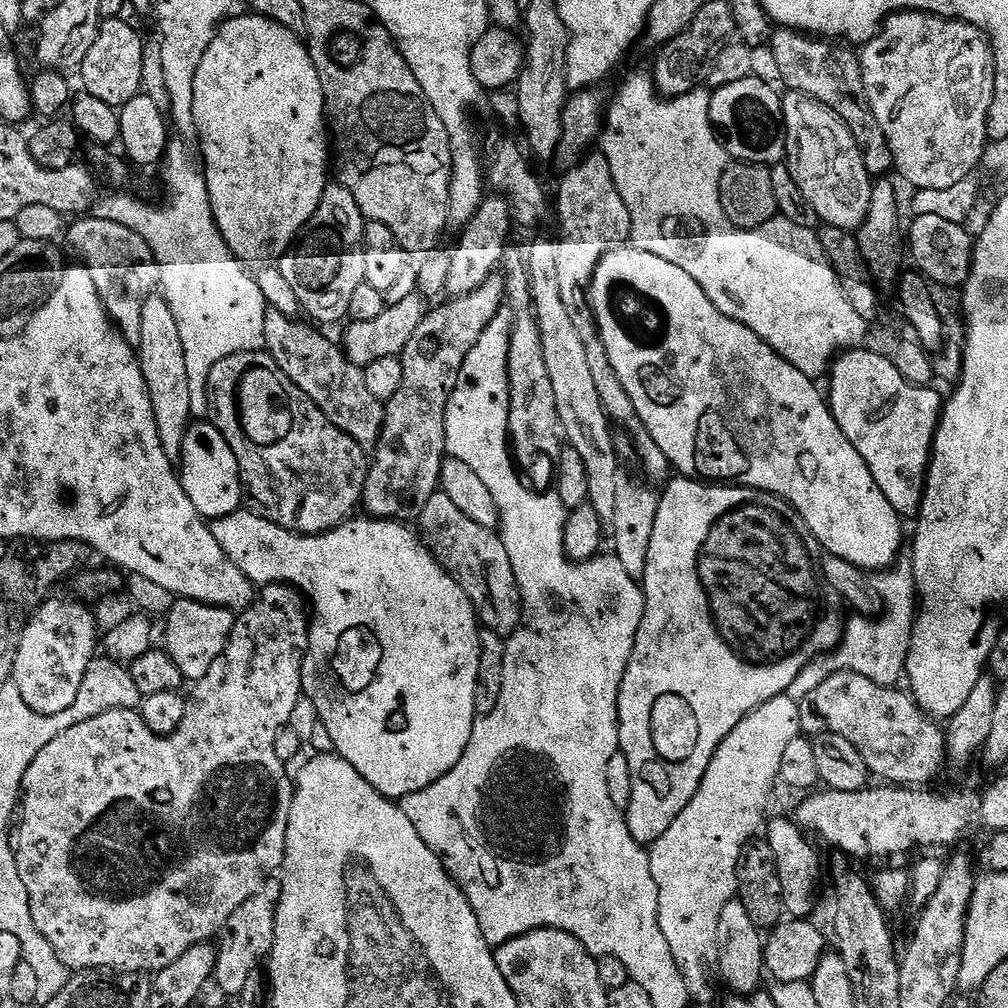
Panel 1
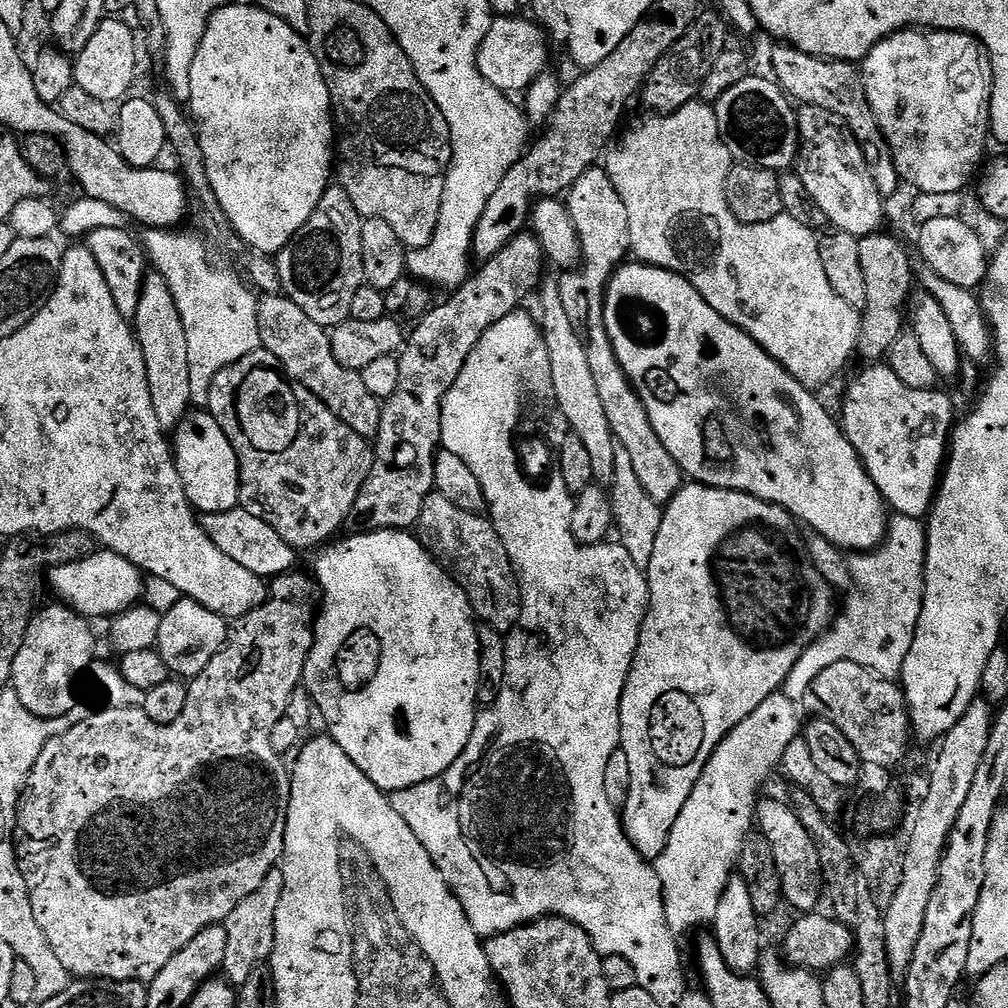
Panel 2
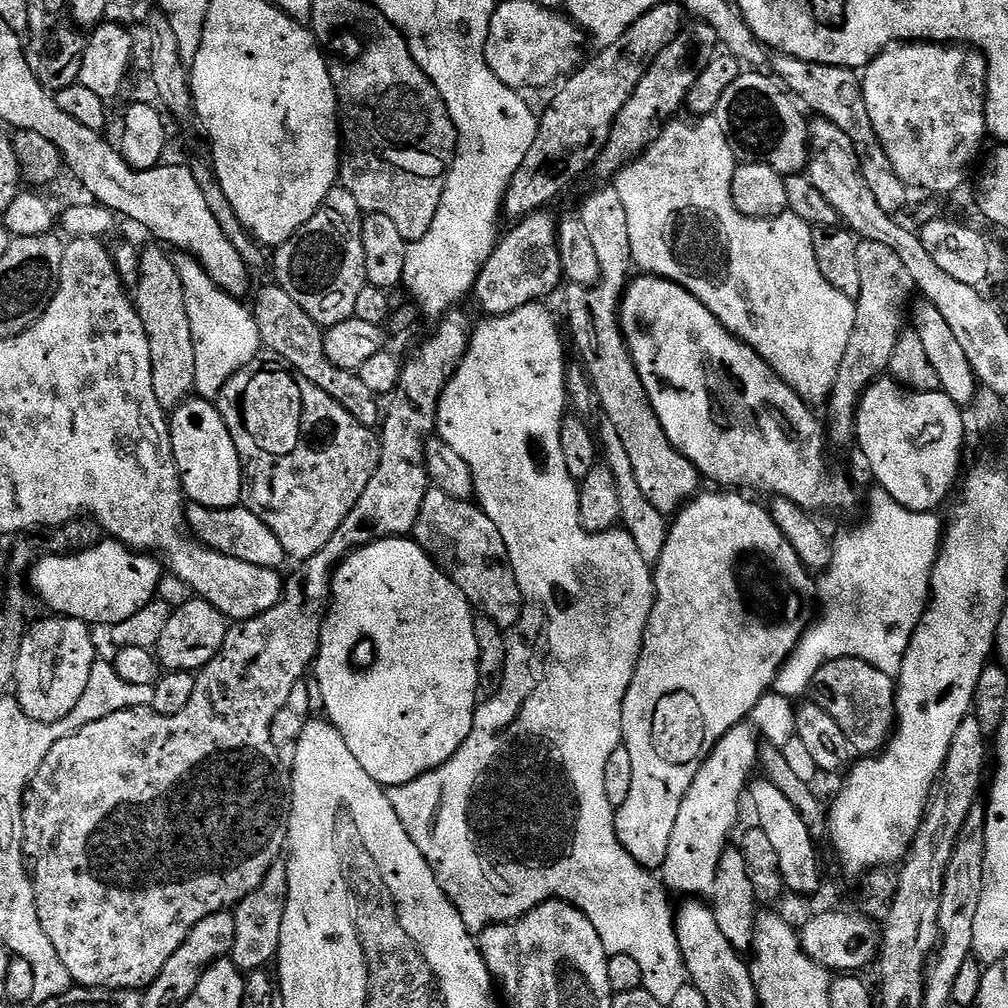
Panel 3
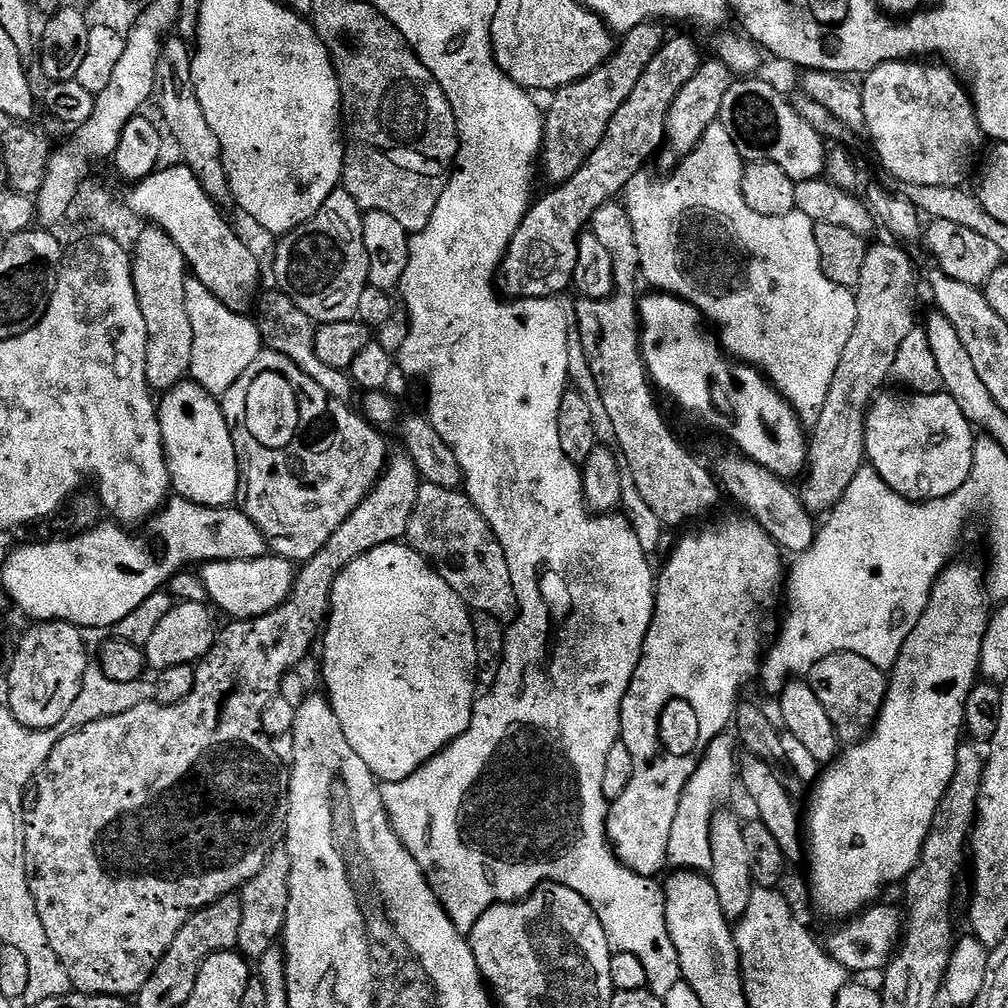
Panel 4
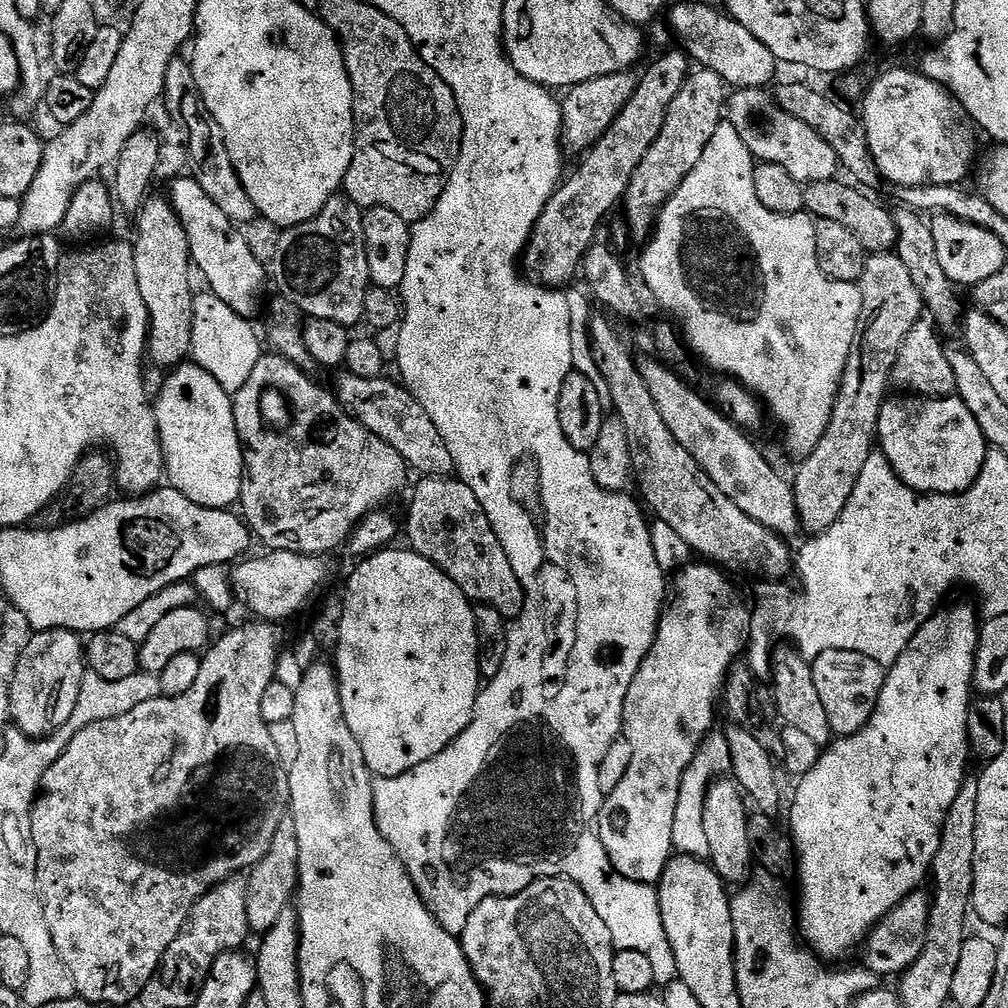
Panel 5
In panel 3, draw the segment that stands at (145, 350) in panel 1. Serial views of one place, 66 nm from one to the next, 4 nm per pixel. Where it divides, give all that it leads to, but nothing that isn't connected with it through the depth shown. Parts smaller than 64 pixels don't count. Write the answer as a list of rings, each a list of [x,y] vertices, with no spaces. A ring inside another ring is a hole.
[[[155,247],[140,252],[140,274],[134,285],[134,303],[150,342],[150,370],[154,374],[154,395],[158,397],[158,406],[175,410],[193,395],[196,387],[194,334],[190,334],[190,314],[186,314],[182,278],[178,278],[172,256],[163,247]]]

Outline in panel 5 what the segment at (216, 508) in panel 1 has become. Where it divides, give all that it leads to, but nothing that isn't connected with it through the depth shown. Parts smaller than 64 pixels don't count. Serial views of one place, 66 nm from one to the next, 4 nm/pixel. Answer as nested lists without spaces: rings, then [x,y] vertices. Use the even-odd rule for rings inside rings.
[[[185,362],[165,376],[168,377],[160,388],[160,397],[155,397],[154,407],[167,483],[186,494],[190,502],[198,502],[198,506],[231,509],[239,501],[244,485],[244,449],[240,447],[240,435],[234,422],[233,397],[218,386],[214,374],[202,370],[195,362]]]

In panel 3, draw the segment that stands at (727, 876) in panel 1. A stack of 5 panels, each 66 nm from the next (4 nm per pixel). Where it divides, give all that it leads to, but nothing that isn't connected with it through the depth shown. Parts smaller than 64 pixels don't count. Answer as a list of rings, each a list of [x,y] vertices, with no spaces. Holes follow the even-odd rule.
[[[769,691],[754,706],[754,710],[750,717],[750,723],[745,722],[743,724],[734,725],[733,728],[731,728],[730,731],[716,743],[714,750],[706,758],[706,762],[702,762],[698,774],[694,774],[694,782],[690,782],[690,790],[686,790],[686,798],[682,798],[682,806],[678,809],[678,818],[674,822],[674,834],[670,834],[670,850],[666,850],[666,862],[662,869],[662,883],[669,893],[675,894],[675,892],[681,892],[681,897],[684,898],[708,898],[712,895],[712,891],[714,890],[714,878],[716,877],[716,871],[718,870],[718,862],[722,858],[725,848],[729,847],[731,840],[728,839],[731,838],[732,831],[735,830],[736,823],[740,820],[740,799],[742,799],[743,796],[745,799],[746,793],[750,788],[750,781],[753,779],[754,773],[758,768],[762,744],[761,741],[756,741],[756,732],[751,728],[751,724],[765,736],[763,739],[767,741],[767,743],[774,745],[776,748],[784,748],[786,742],[790,742],[790,738],[796,734],[796,708],[794,707],[793,701],[787,696],[780,695],[779,691]]]

